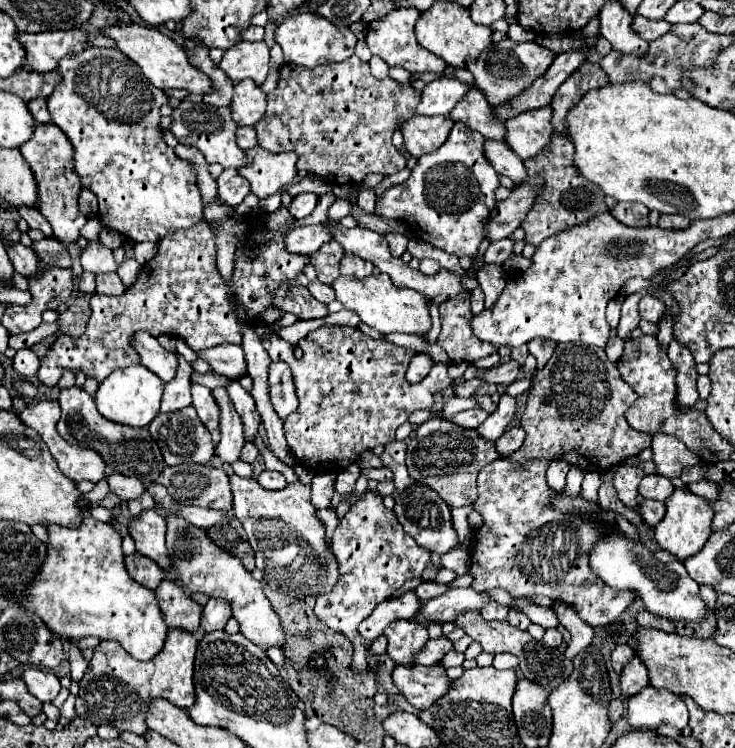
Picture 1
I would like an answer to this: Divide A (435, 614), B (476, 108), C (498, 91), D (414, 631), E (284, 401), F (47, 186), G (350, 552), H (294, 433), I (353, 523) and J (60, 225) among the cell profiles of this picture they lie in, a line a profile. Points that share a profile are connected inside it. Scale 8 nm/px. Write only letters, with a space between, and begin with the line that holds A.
A
B
C
D
E
F J
G I
H

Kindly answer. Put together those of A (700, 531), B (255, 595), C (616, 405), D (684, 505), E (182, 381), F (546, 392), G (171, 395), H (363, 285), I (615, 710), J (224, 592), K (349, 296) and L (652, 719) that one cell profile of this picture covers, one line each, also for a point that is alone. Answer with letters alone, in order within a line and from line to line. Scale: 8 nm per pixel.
A D
B J
C F
E G
H K
I
L

